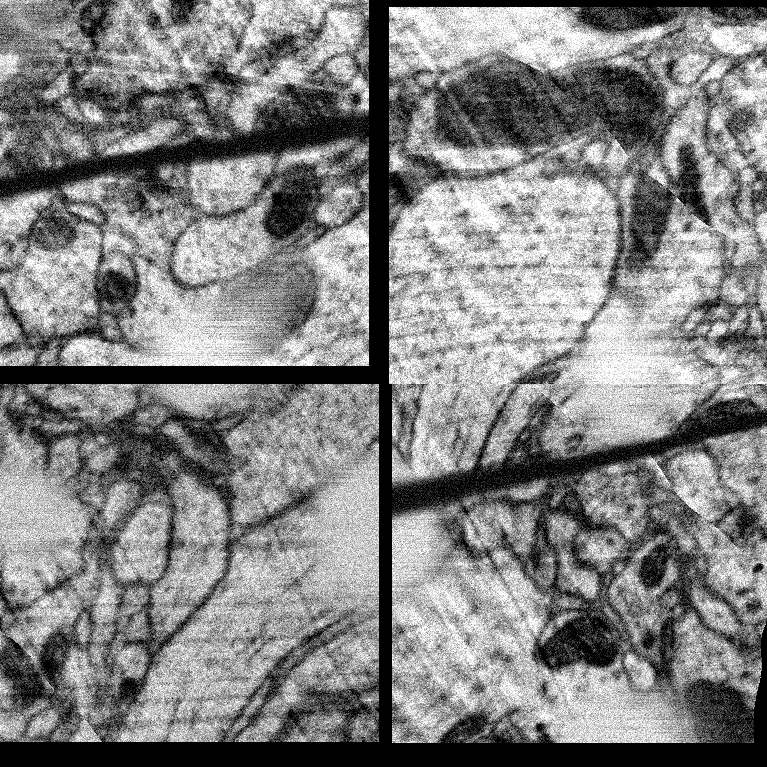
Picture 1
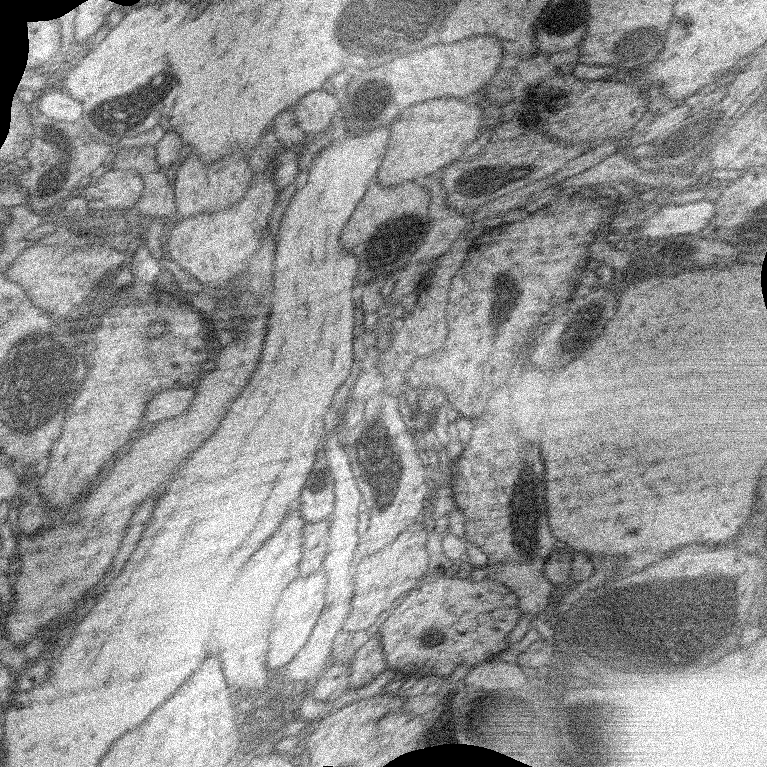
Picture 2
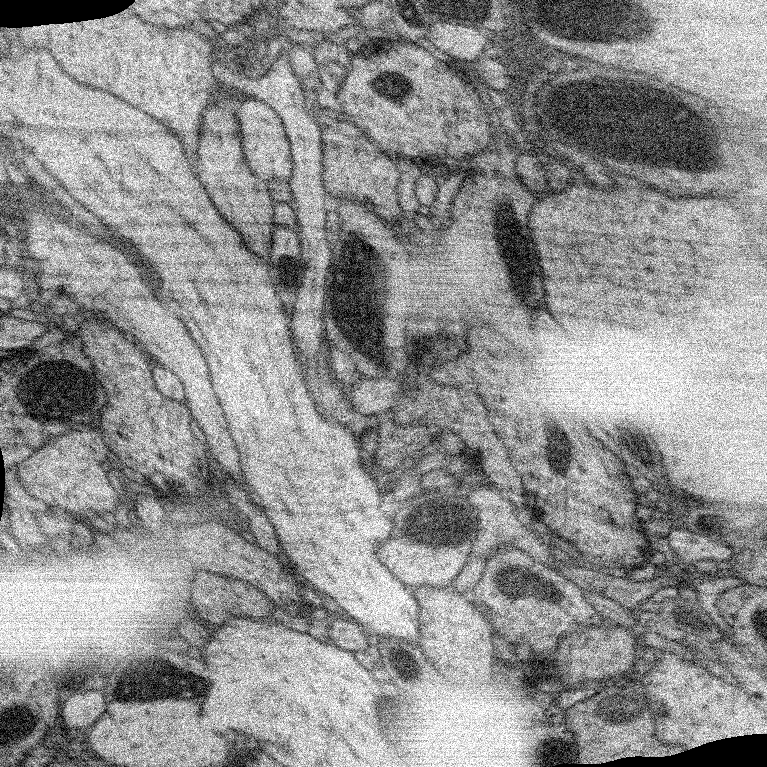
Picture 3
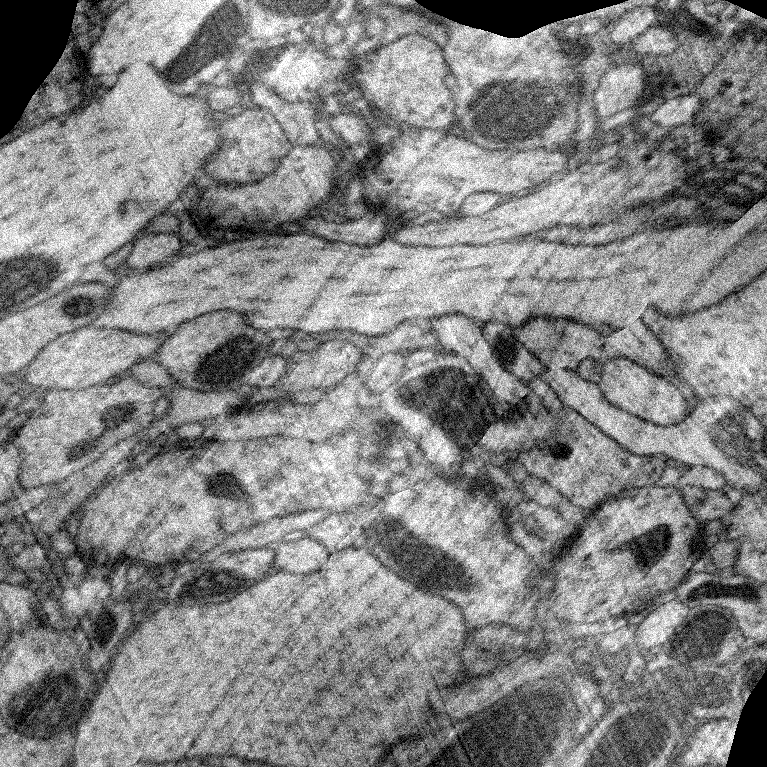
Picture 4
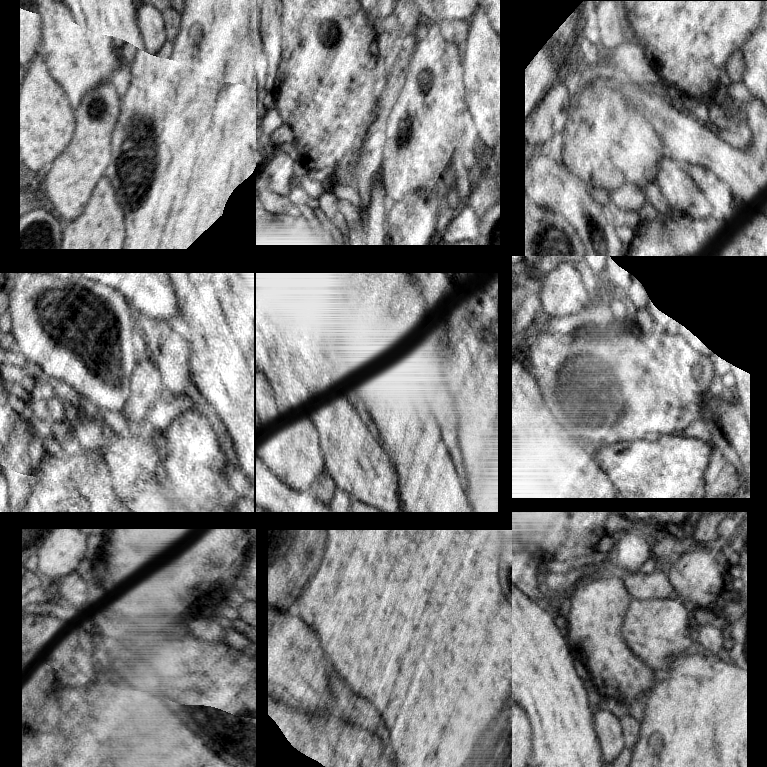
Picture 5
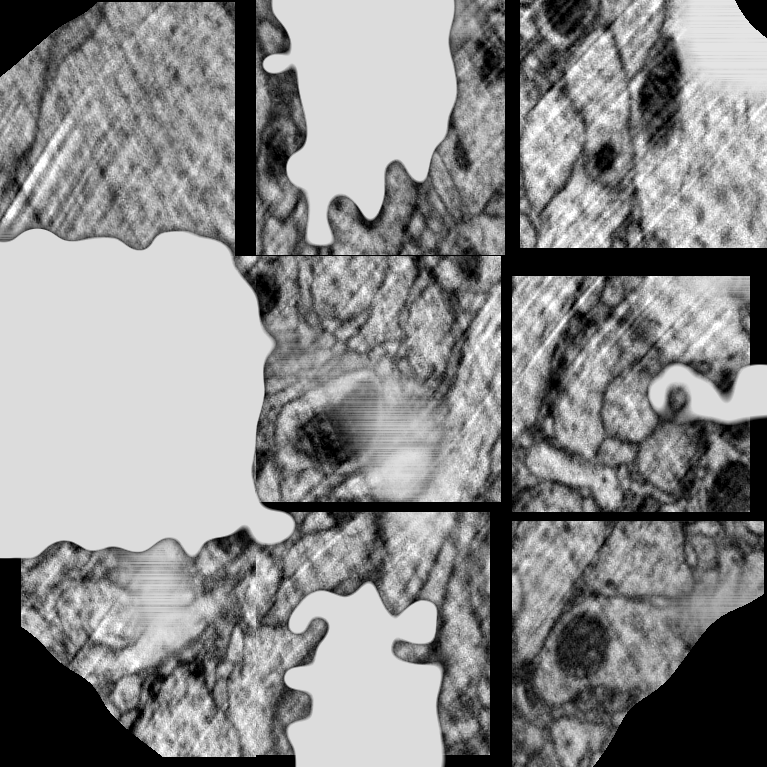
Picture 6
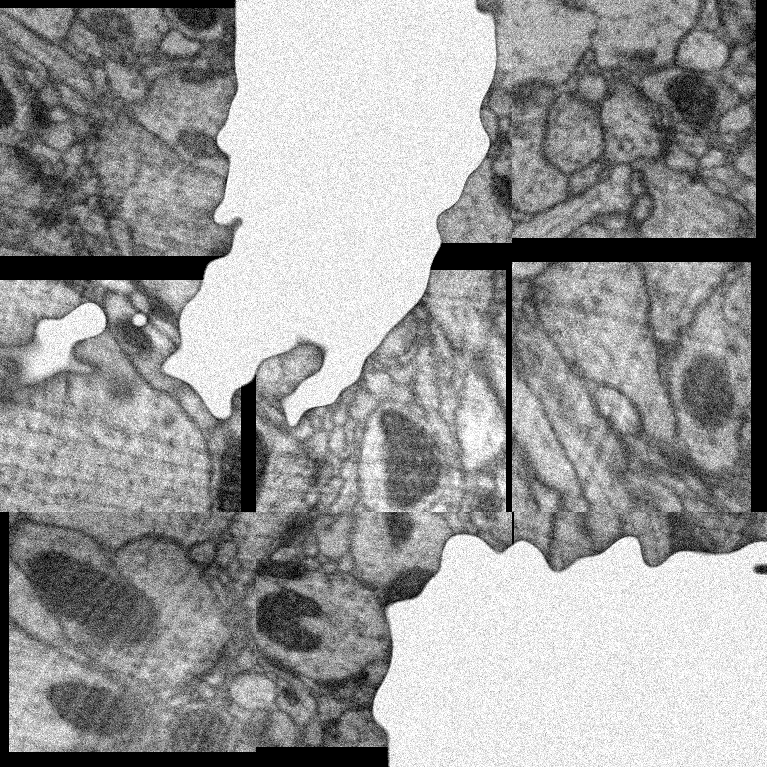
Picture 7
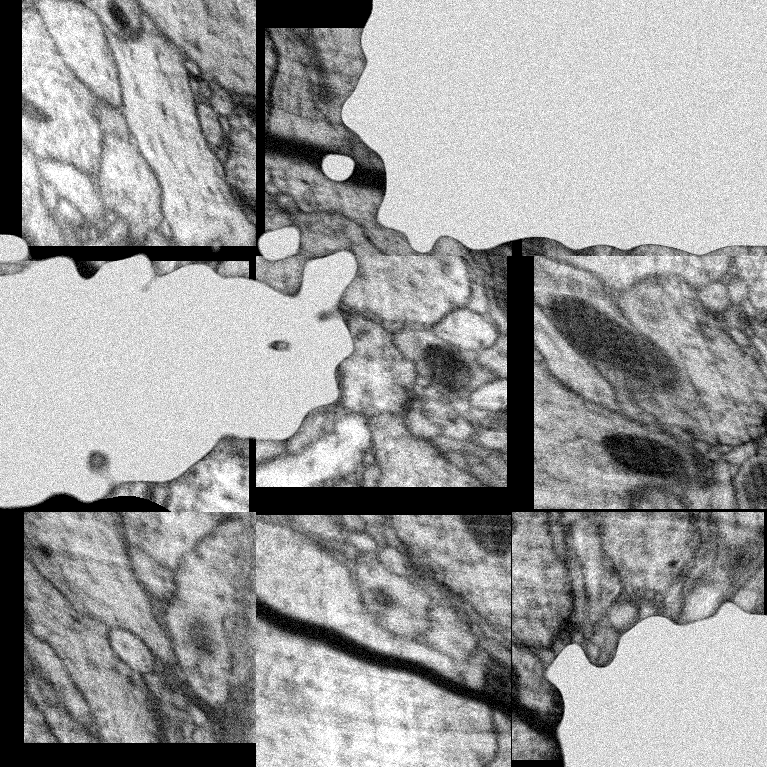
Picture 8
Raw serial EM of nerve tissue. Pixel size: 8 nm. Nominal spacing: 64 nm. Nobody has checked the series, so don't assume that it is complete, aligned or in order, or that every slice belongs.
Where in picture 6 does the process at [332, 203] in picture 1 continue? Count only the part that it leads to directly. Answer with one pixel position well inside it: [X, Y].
[590, 294]

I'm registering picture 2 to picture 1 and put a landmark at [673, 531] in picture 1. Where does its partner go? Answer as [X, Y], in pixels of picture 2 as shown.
[30, 216]

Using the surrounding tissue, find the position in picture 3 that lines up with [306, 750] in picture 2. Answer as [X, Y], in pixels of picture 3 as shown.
[274, 3]

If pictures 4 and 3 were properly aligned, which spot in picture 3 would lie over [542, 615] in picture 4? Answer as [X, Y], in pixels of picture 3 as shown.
[496, 152]

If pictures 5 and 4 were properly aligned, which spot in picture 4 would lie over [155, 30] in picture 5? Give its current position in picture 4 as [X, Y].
[151, 245]

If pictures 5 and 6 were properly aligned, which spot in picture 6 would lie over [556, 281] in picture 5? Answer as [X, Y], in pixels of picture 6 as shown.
[558, 748]

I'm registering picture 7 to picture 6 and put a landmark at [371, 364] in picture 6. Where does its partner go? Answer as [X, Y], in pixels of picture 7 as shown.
[372, 400]

